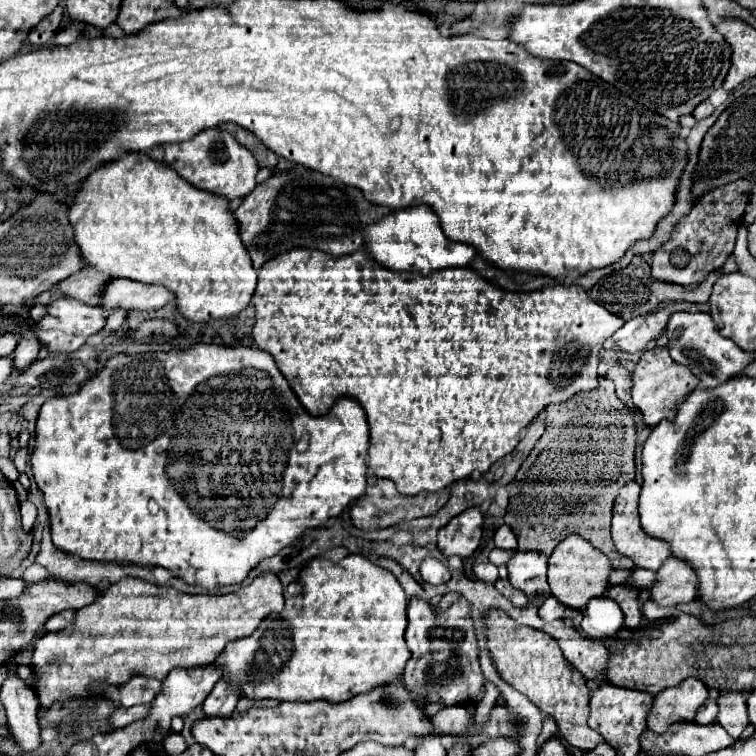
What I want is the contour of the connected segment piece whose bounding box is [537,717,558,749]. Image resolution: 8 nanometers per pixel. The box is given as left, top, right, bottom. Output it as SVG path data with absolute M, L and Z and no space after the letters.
M547 717L542 726L542 731L537 739L537 747L538 749L542 746L542 744L549 739L549 737L558 731L558 726L555 720L552 717Z

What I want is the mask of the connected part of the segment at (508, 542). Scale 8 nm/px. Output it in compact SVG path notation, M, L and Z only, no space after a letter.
M505 524L497 528L493 542L495 542L497 548L517 548L517 536L515 536L513 530L511 530L509 526L505 526Z

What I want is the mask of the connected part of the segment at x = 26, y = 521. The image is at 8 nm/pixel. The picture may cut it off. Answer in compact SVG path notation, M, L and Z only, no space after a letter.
M23 502L21 504L21 518L23 518L23 530L31 532L33 524L35 524L35 516L37 516L37 508L33 502Z

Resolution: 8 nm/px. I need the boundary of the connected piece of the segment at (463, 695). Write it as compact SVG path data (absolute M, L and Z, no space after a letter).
M411 598L407 620L405 640L411 650L411 658L403 674L405 688L425 702L443 704L443 708L477 702L481 698L485 678L479 666L479 644L471 618L471 604L467 600L459 600L457 612L449 612L445 618L437 616L429 602Z

